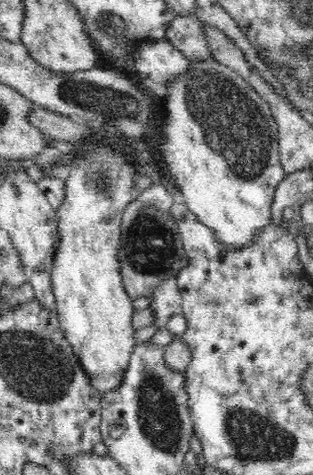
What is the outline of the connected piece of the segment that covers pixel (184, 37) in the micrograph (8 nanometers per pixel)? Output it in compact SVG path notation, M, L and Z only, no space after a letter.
M175 16L168 24L164 38L173 44L187 59L214 60L208 53L202 23L198 19Z

